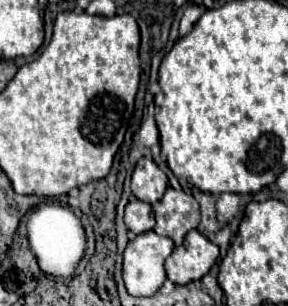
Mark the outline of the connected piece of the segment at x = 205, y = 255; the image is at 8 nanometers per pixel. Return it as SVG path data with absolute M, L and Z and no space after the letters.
M197 229L189 231L185 241L165 259L167 279L175 285L187 285L203 279L219 257L219 247L203 237Z

